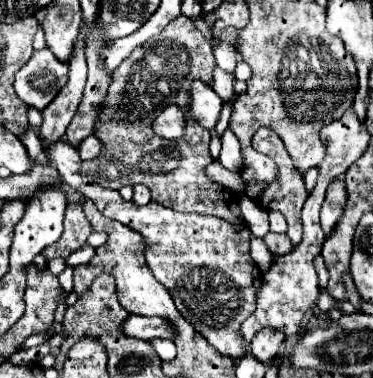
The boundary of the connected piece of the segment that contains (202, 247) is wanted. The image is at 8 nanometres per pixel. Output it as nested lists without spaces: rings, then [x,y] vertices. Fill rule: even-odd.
[[[65,140],[49,144],[47,156],[51,166],[59,170],[65,184],[91,198],[97,210],[137,230],[145,242],[145,258],[153,276],[169,290],[177,310],[191,326],[209,340],[213,348],[235,360],[245,356],[245,340],[241,340],[239,326],[255,312],[257,292],[261,288],[261,270],[249,254],[249,228],[245,224],[231,224],[215,216],[183,214],[163,208],[157,202],[137,206],[127,202],[119,192],[101,188],[81,168],[79,152]]]

